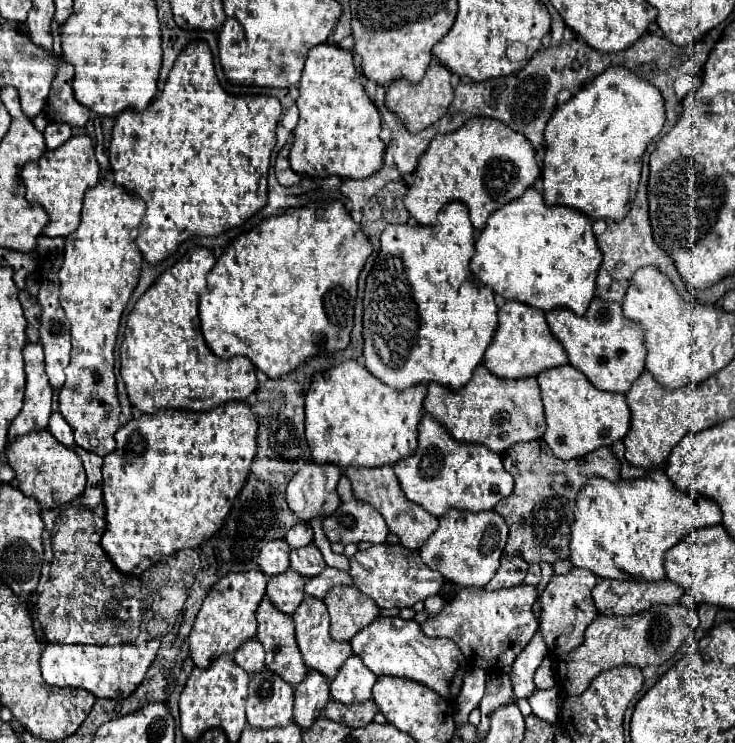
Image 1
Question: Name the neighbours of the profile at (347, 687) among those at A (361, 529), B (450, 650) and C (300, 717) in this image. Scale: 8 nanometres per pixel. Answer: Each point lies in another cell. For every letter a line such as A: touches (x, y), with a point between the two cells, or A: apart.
A: apart
B: touches (365, 664)
C: touches (329, 690)

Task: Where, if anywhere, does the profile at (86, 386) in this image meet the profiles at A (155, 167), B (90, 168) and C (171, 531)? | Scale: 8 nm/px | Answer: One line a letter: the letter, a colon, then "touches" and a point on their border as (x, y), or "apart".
A: touches (143, 214)
B: touches (82, 206)
C: touches (114, 440)

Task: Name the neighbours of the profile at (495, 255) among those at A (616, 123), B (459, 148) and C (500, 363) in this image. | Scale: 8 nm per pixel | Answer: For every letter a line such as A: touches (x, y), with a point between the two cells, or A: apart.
A: touches (566, 206)
B: touches (504, 204)
C: touches (526, 304)

